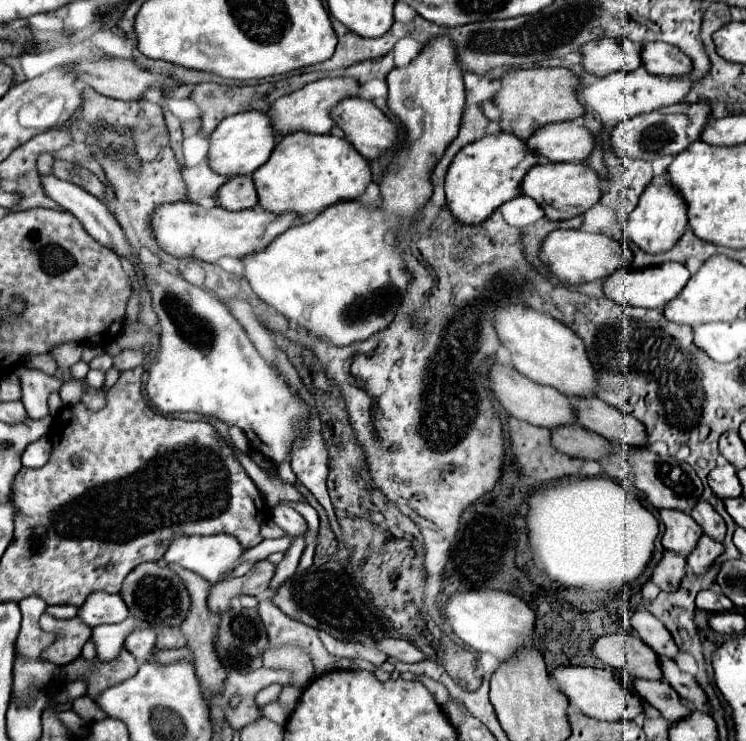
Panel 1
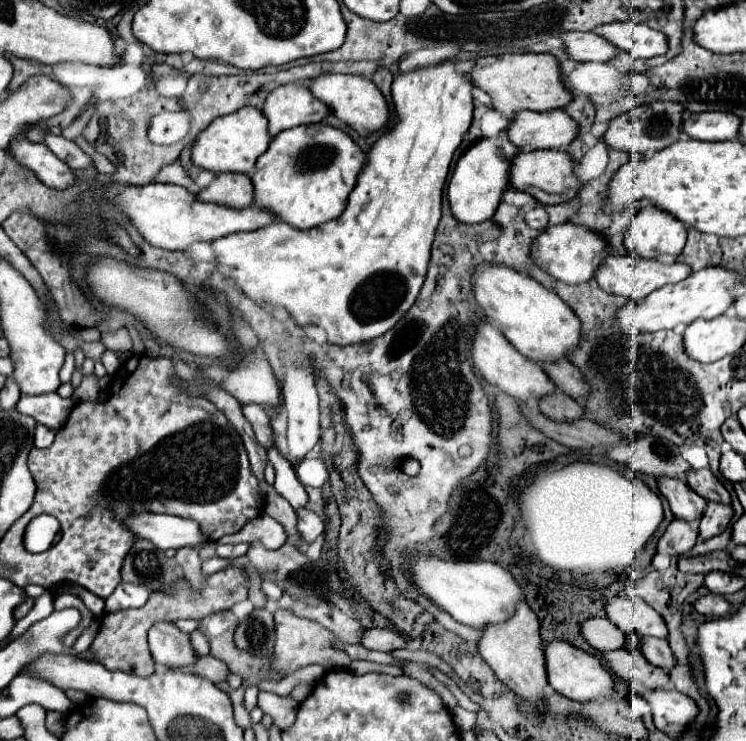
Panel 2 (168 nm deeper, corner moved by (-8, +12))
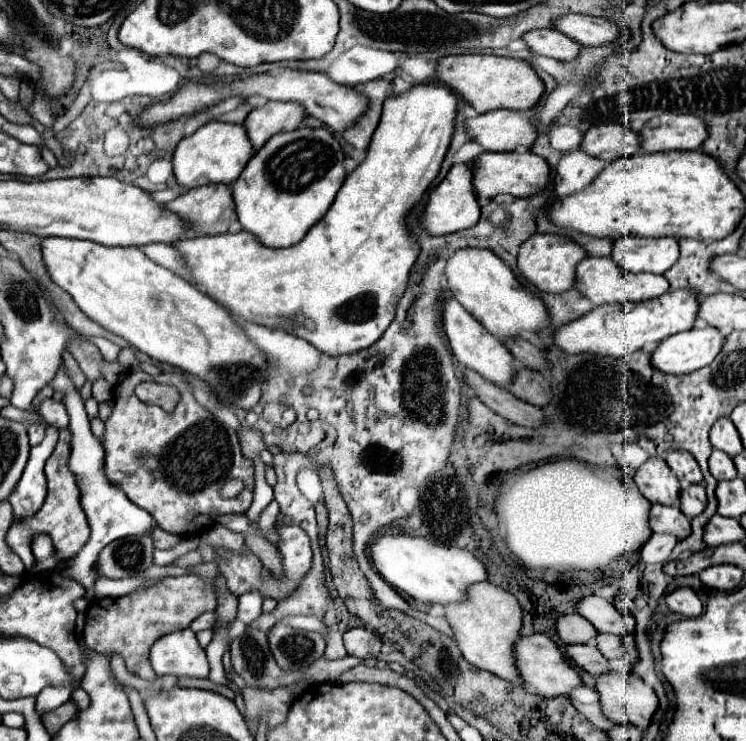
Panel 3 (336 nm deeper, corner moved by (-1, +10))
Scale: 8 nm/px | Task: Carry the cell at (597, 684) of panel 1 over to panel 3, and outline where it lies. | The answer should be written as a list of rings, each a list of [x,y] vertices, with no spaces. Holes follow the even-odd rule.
[[[533,634],[521,638],[515,646],[515,654],[517,654],[517,668],[523,678],[523,684],[527,684],[529,688],[533,688],[537,694],[545,698],[569,696],[575,688],[583,686],[583,680],[577,674],[577,670],[567,662],[565,654],[557,648],[557,644],[545,634]]]

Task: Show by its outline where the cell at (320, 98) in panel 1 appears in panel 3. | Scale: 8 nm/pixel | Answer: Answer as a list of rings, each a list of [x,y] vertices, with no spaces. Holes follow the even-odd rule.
[[[269,100],[263,108],[251,110],[243,124],[253,148],[259,150],[273,134],[299,128],[305,116],[307,112],[297,102]]]

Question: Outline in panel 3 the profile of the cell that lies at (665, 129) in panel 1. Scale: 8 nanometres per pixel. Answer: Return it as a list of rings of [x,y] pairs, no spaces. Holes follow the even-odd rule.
[[[599,124],[585,132],[581,150],[601,160],[619,160],[639,152],[639,132],[629,132],[621,124]]]

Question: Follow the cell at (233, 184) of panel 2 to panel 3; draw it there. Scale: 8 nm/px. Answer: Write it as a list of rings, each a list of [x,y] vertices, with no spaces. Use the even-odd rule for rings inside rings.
[[[207,184],[187,190],[165,208],[189,222],[191,230],[201,234],[223,234],[237,218],[231,188],[225,184]]]

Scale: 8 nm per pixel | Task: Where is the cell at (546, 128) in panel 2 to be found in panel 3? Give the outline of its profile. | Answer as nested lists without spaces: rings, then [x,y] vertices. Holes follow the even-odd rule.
[[[493,110],[467,120],[467,130],[485,150],[513,152],[517,148],[531,148],[537,126],[527,114],[515,110]]]

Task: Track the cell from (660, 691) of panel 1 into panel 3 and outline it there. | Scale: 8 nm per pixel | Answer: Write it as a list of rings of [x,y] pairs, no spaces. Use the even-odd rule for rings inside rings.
[[[575,644],[566,646],[565,655],[574,664],[583,670],[587,670],[593,676],[605,674],[609,670],[609,662],[599,654],[599,648],[595,644]]]

